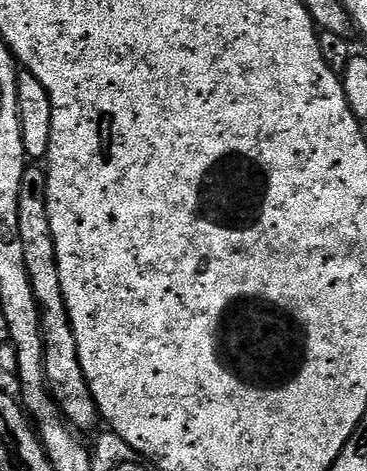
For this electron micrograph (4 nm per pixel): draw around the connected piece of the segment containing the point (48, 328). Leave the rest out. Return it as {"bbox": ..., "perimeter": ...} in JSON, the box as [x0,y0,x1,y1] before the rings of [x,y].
{"bbox":[21,166,97,429],"perimeter":[[[29,166],[21,178],[21,242],[25,242],[25,264],[29,266],[29,280],[37,294],[39,309],[43,312],[43,343],[47,346],[47,378],[62,415],[76,429],[91,428],[97,421],[95,400],[83,377],[77,354],[77,342],[67,317],[67,303],[61,290],[61,274],[57,262],[55,238],[47,213],[47,174],[42,167]]]}

